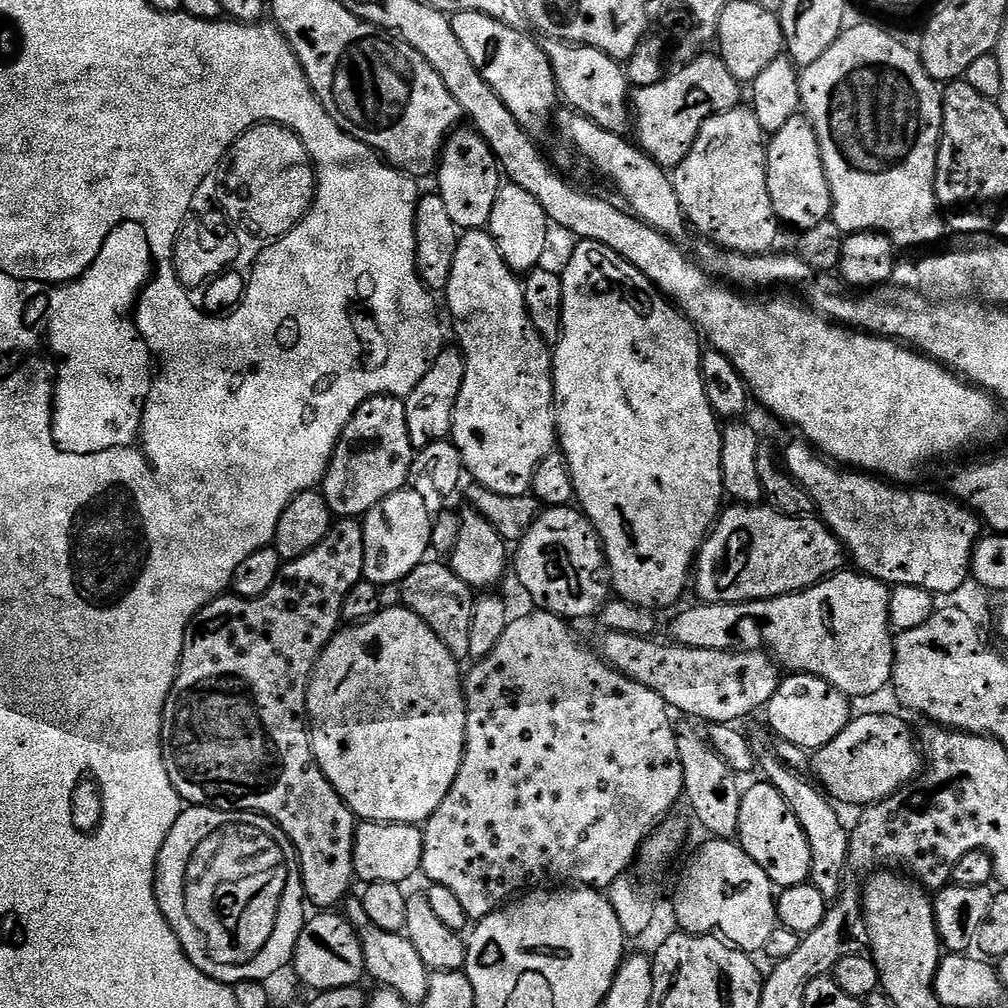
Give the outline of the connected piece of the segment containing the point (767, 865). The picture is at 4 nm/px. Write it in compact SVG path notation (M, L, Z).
M767 782L759 783L752 784L749 788L747 785L740 794L738 830L736 831L740 848L766 872L770 882L777 889L807 884L810 880L812 863L810 862L810 844L806 842L806 834L802 830L802 826L798 826L798 818L794 818L790 806L786 806L786 798L782 798L782 794L778 794L775 786Z

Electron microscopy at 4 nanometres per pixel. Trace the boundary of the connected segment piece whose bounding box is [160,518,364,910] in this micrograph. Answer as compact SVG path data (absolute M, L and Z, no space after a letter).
M337 519L326 534L326 538L318 542L314 550L302 554L302 558L287 561L281 567L275 586L266 590L266 594L249 600L244 596L225 594L210 601L188 625L188 632L184 636L184 649L180 655L180 669L176 672L176 681L172 684L168 701L164 703L164 717L160 727L164 765L170 774L170 782L174 790L178 790L181 801L188 806L215 806L225 810L257 812L259 816L269 816L288 835L288 841L296 848L296 855L300 861L300 875L304 878L304 894L307 903L317 904L317 909L320 910L335 909L337 907L335 904L339 905L349 895L347 892L351 890L352 884L354 885L356 871L352 857L352 843L356 837L358 817L348 807L347 802L337 794L316 761L308 722L308 683L312 680L312 672L324 652L324 647L332 641L333 636L341 627L342 602L346 599L346 594L350 594L350 586L357 584L364 575L363 532L364 525L359 519Z

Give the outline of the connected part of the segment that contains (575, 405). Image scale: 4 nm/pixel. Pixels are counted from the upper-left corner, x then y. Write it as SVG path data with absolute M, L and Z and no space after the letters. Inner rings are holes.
M589 240L579 241L574 250L574 256L570 259L570 264L566 266L562 275L562 314L561 314L561 332L560 339L554 344L554 351L552 352L552 389L554 390L554 398L552 405L556 407L556 434L558 437L559 451L564 453L566 462L570 466L570 478L574 482L574 490L576 491L574 500L581 512L587 516L589 522L596 528L597 534L600 536L600 541L604 547L604 559L606 567L610 573L610 584L614 589L615 595L622 600L628 600L632 604L637 604L640 608L650 608L653 610L661 610L667 604L672 604L684 592L684 587L689 587L690 577L694 572L694 565L696 557L699 553L700 547L703 546L704 541L708 539L721 511L722 505L726 500L726 493L724 491L724 483L722 482L722 442L724 437L722 435L722 424L715 412L713 412L710 402L706 398L706 390L704 389L704 379L700 373L700 362L702 359L702 337L697 332L696 327L685 318L683 312L664 295L660 289L655 288L644 275L638 271L630 262L626 262L618 254L614 254L606 246L602 246L602 242L590 242Z

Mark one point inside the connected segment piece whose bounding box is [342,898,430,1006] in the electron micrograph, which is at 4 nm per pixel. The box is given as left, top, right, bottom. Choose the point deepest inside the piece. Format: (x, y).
(389, 957)

